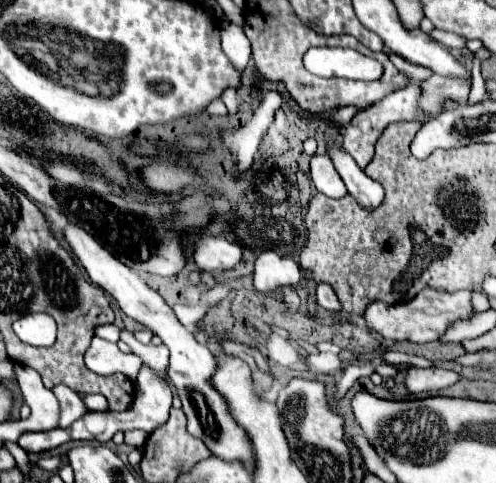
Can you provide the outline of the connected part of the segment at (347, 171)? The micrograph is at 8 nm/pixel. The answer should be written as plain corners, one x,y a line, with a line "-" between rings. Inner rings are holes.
327,144
327,154
331,156
335,170
339,172
341,180
345,182
349,194
361,204
361,208
373,210
383,202
383,186
369,176
363,174
363,170
355,164
355,160
343,150
343,146

